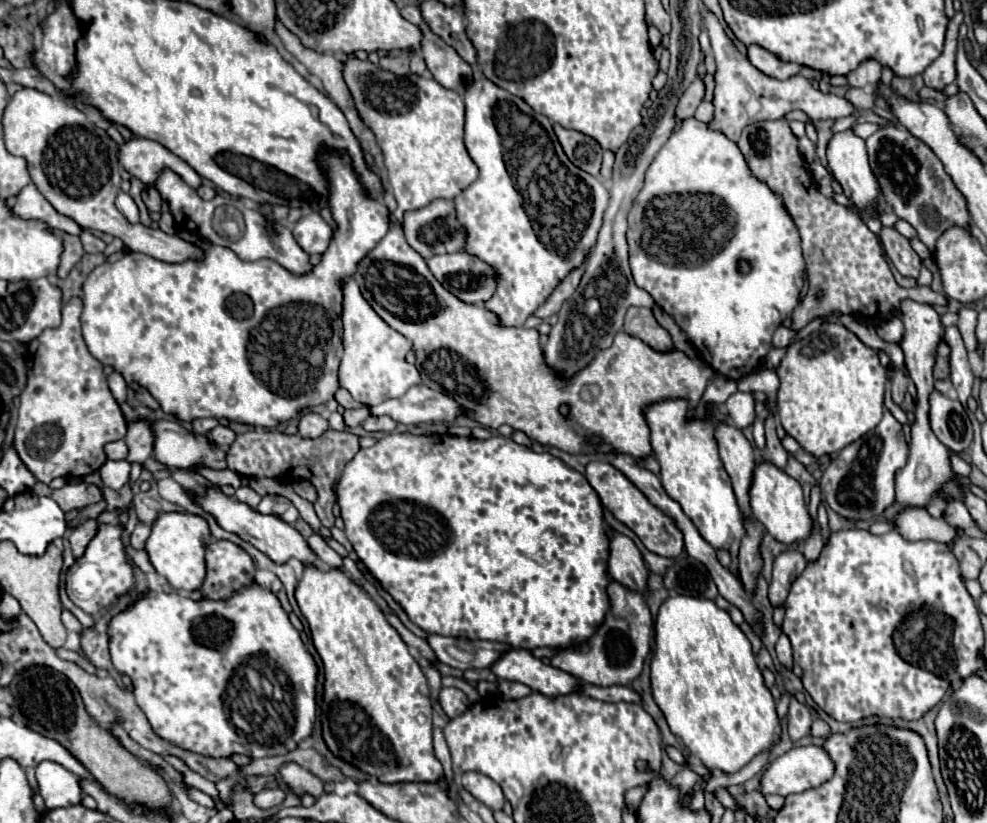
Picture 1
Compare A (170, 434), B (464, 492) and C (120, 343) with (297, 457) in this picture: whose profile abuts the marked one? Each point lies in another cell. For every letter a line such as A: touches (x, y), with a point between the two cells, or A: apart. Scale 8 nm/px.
A: touches (225, 459)
B: touches (345, 465)
C: touches (266, 428)

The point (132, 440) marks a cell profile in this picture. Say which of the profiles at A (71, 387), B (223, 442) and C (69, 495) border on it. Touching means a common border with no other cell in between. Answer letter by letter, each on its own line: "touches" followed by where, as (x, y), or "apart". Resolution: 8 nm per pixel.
A: touches (126, 430)
B: apart
C: apart

